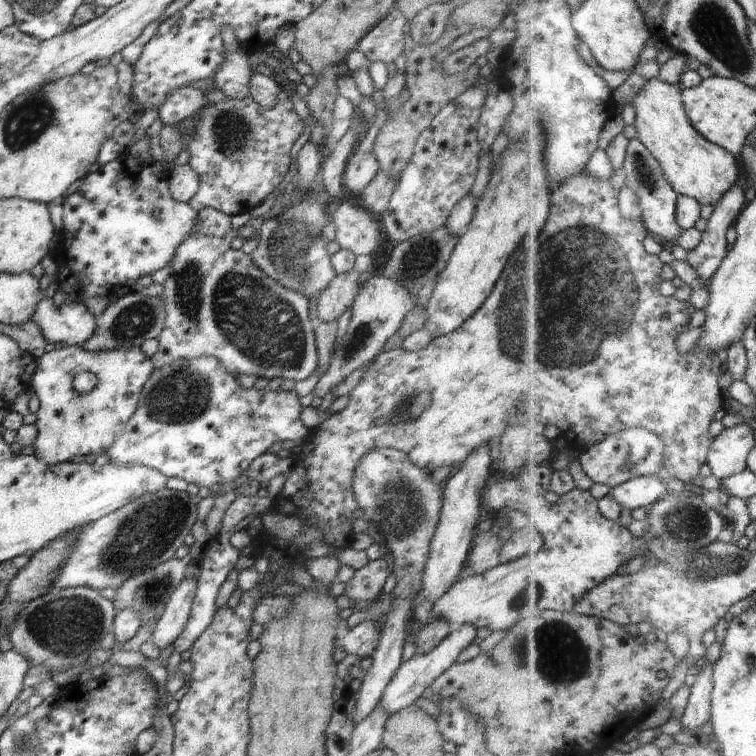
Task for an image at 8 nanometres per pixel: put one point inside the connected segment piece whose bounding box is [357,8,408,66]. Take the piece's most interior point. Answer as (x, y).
(384, 43)

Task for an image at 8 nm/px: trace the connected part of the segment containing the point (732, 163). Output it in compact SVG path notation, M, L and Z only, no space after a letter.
M660 76L650 80L640 96L634 100L633 106L637 114L635 126L639 139L660 160L660 165L676 192L696 198L702 205L716 206L741 180L742 166L738 156L718 144L713 144L695 128L688 116L684 89L682 85L670 84Z

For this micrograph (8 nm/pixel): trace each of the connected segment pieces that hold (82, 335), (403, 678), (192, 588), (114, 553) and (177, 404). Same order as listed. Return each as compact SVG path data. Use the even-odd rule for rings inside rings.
M43 297L31 321L40 328L48 343L79 346L96 330L95 318L84 305L66 303L56 306L51 298Z
M462 624L454 627L451 634L447 638L444 638L434 650L430 650L426 654L420 654L420 656L415 655L408 662L402 662L400 668L392 676L392 680L388 682L388 686L386 686L378 702L378 706L384 708L384 712L388 716L392 716L414 704L416 700L422 697L426 688L430 687L438 676L441 676L446 670L450 669L450 666L457 663L458 654L462 652L462 648L466 648L468 644L471 644L476 636L477 628L474 625Z
M184 576L182 582L178 584L178 588L168 598L166 609L159 617L159 621L156 622L156 628L152 632L152 642L159 649L170 646L182 634L190 615L197 586L195 578Z
M166 487L158 492L146 492L140 498L132 498L129 504L122 506L116 512L82 527L80 536L72 546L72 554L64 560L56 578L52 578L54 590L79 586L101 591L107 588L118 589L128 582L128 578L144 574L146 570L170 561L178 548L184 545L186 536L191 533L194 523L198 520L197 503L193 497L187 491L178 492Z
M214 356L174 360L160 370L153 370L142 388L138 408L125 425L124 432L105 453L110 457L109 464L148 465L167 478L178 477L188 484L210 487L234 482L252 464L252 460L267 453L275 442L291 440L296 446L304 442L309 429L300 420L300 410L304 405L301 405L295 390L246 389L236 379L224 372Z

